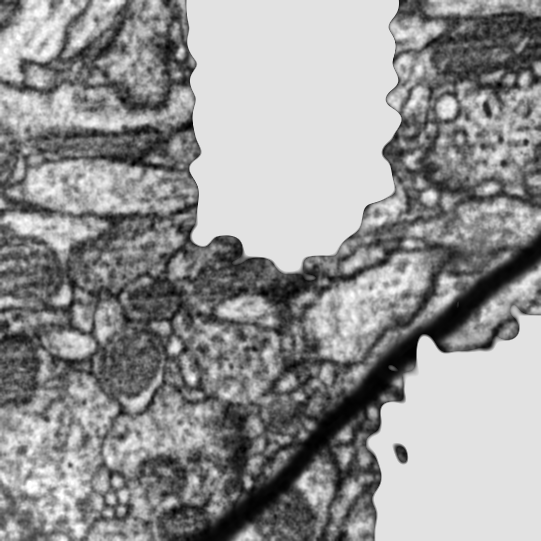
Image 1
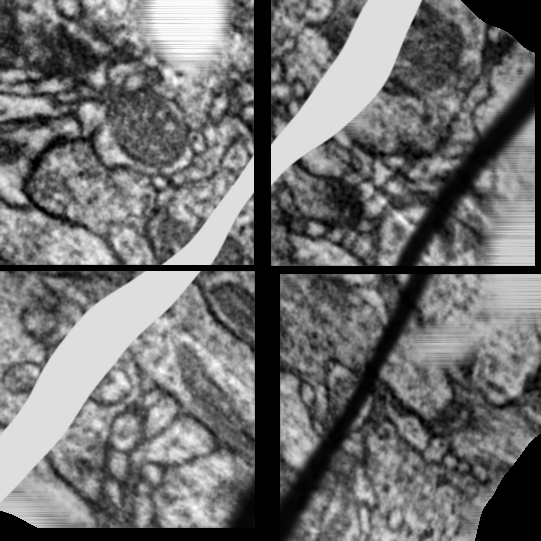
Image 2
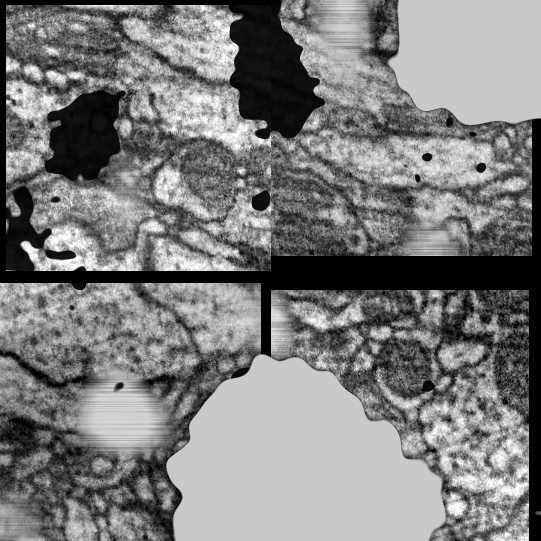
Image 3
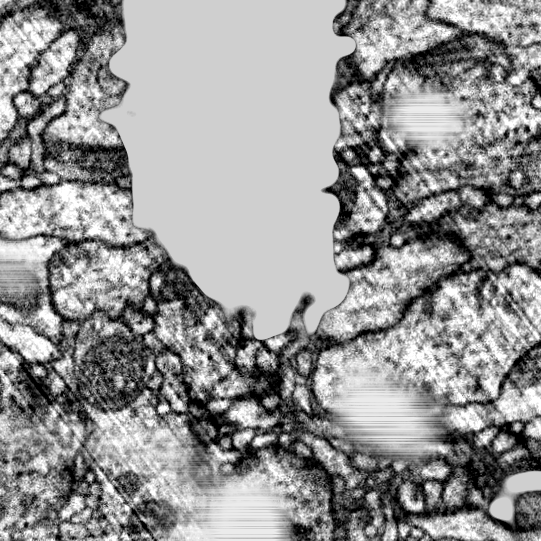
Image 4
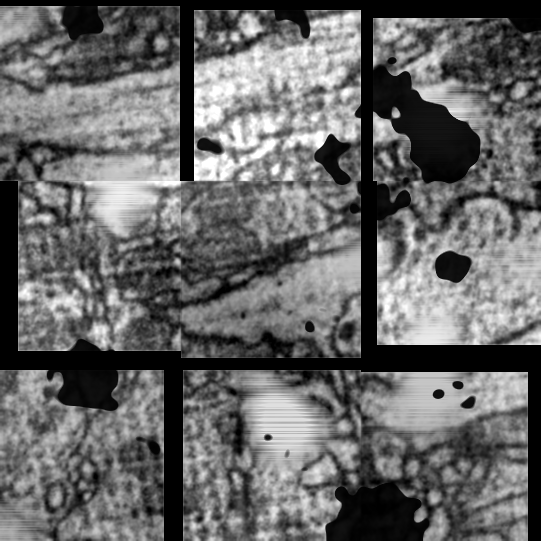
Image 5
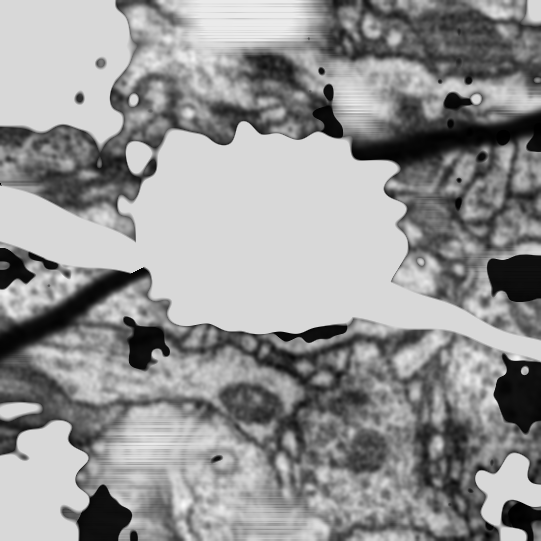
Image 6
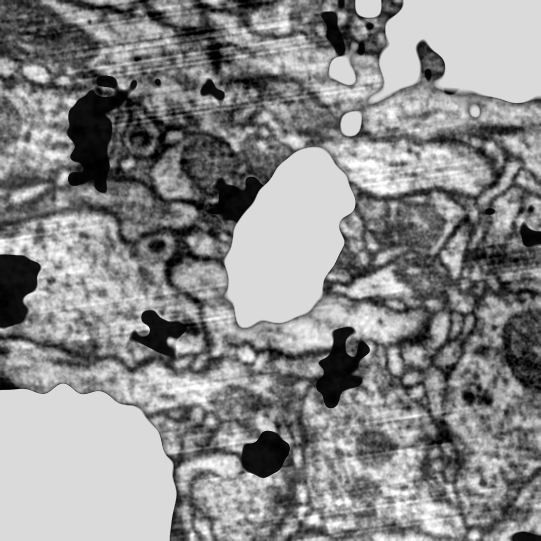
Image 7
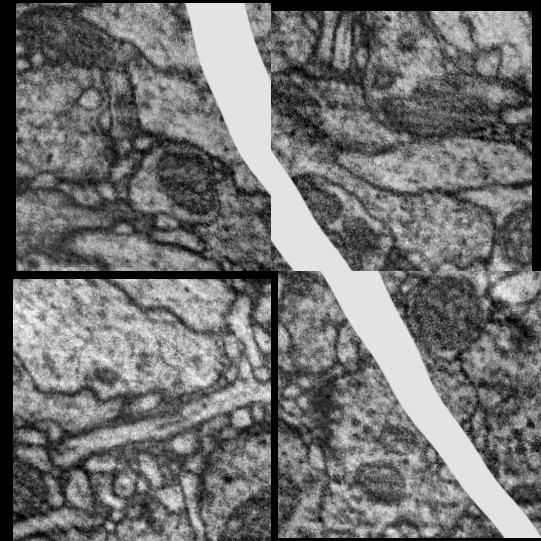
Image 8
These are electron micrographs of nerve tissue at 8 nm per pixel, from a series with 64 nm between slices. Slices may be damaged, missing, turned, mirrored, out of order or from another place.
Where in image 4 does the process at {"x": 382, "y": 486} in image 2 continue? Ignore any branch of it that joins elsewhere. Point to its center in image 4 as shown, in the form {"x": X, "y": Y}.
{"x": 502, "y": 133}

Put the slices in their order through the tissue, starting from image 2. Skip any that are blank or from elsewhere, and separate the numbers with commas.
2, 4, 8, 1, 3, 5, 7, 6

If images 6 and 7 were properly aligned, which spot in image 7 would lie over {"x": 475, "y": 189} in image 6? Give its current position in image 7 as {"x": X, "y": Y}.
{"x": 476, "y": 245}

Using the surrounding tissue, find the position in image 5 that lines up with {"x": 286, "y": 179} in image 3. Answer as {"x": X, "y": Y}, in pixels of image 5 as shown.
{"x": 244, "y": 191}

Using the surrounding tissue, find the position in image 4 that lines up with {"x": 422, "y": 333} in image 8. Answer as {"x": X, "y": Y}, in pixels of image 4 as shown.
{"x": 137, "y": 389}

